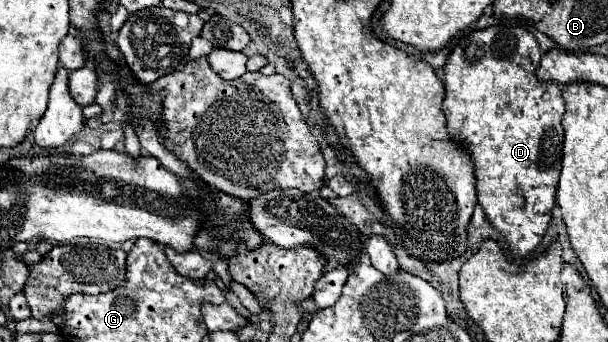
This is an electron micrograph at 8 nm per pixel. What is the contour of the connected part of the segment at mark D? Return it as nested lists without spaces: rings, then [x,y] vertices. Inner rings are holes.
[[[498,24],[462,36],[444,66],[446,98],[442,110],[448,120],[450,140],[470,154],[474,162],[478,204],[488,222],[506,238],[514,258],[524,258],[540,246],[552,218],[554,194],[560,178],[564,146],[564,130],[560,122],[564,114],[564,98],[560,86],[554,82],[538,82],[536,70],[540,60],[542,52],[538,40],[528,30]]]

